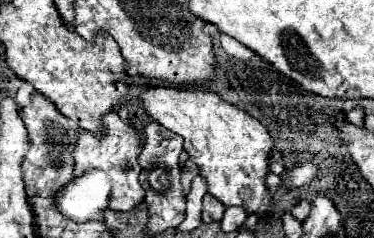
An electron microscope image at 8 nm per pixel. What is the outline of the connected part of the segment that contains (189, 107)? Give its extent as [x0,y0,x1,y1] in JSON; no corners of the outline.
[139,85,273,215]

